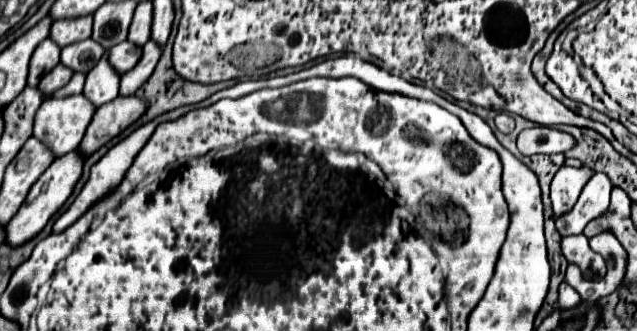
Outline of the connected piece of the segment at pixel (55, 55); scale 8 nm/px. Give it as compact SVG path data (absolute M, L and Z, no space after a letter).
M45 39L37 45L29 63L29 77L27 77L29 87L37 87L41 77L59 63L59 53L61 49L57 49L57 45L51 39Z

